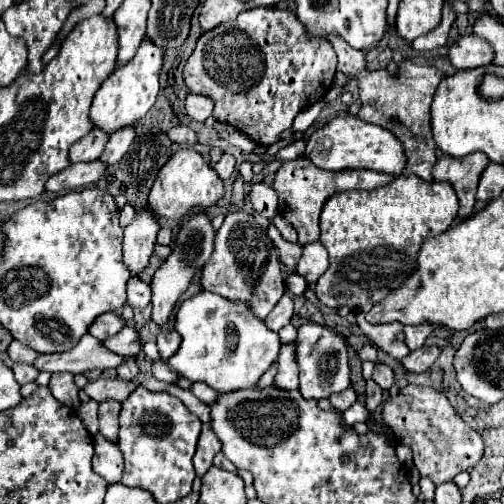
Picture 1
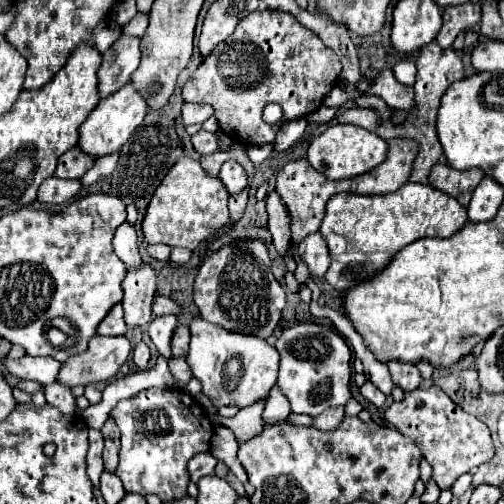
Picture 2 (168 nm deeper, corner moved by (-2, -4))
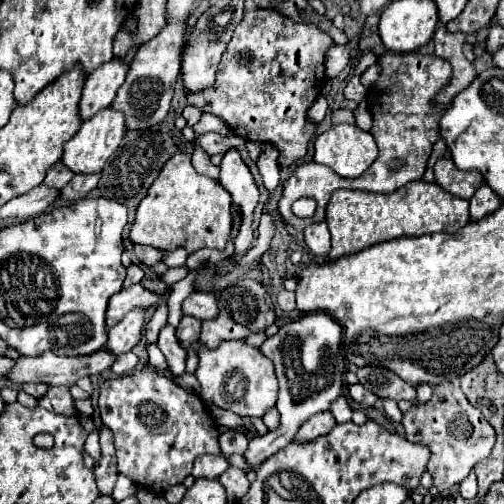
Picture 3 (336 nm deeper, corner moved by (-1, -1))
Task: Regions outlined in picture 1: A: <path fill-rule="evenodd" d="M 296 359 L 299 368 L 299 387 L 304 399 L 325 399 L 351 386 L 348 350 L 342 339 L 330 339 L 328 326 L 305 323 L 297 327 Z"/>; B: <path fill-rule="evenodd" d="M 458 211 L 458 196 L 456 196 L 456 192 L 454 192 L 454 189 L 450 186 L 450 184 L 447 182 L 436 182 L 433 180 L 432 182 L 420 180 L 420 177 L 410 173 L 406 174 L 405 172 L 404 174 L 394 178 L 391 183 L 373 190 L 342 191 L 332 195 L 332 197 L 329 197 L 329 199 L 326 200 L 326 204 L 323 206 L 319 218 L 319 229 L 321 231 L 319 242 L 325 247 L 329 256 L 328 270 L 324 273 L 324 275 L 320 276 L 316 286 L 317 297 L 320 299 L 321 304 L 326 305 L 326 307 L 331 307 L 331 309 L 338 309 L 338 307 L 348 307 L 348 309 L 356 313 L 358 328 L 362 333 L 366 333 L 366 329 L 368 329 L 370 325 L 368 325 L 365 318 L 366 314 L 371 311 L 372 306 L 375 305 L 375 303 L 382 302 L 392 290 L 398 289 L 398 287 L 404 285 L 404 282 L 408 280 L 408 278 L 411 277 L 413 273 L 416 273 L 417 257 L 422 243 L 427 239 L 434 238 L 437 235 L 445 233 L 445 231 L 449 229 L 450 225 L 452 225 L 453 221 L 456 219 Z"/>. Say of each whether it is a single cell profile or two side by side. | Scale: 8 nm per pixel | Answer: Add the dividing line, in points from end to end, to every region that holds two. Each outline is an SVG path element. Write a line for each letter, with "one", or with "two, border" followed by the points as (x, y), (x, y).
A: one
B: one

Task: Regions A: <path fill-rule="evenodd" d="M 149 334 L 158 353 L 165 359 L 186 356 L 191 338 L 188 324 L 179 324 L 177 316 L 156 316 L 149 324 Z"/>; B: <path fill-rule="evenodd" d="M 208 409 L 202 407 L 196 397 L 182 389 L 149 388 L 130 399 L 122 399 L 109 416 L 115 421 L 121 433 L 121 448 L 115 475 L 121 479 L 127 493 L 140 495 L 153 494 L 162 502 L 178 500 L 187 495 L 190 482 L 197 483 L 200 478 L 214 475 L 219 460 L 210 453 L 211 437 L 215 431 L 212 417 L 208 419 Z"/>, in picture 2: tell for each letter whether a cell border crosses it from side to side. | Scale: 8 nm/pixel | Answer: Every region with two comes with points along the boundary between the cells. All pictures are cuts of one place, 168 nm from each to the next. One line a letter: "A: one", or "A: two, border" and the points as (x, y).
A: two, border (179, 324), (173, 330), (170, 339), (170, 352), (172, 356)
B: two, border (208, 451), (198, 452), (187, 463), (187, 472), (191, 481)

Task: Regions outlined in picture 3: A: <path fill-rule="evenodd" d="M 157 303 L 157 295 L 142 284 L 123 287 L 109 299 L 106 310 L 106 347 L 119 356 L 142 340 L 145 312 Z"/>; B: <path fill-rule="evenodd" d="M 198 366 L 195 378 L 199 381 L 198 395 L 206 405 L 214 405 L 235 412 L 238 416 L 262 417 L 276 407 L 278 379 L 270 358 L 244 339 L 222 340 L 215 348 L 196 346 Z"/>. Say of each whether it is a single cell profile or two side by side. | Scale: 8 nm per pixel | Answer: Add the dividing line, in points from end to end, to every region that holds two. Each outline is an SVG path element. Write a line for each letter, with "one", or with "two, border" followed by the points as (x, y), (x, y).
A: two, border (146, 309), (140, 306), (130, 309), (108, 329)
B: one

